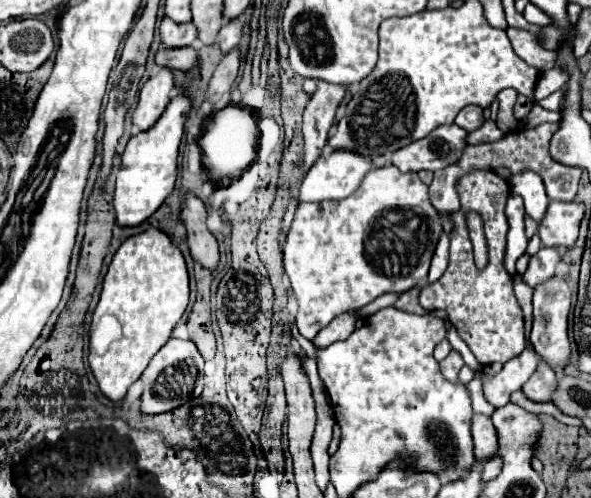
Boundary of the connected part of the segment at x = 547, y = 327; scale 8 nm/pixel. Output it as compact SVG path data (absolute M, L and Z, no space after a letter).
M551 278L535 288L533 292L533 330L531 344L539 358L547 362L551 368L565 368L571 356L571 342L567 332L567 316L571 308L571 290L563 278Z

